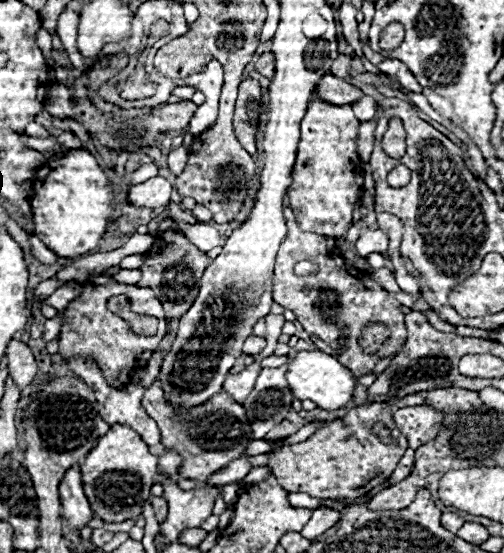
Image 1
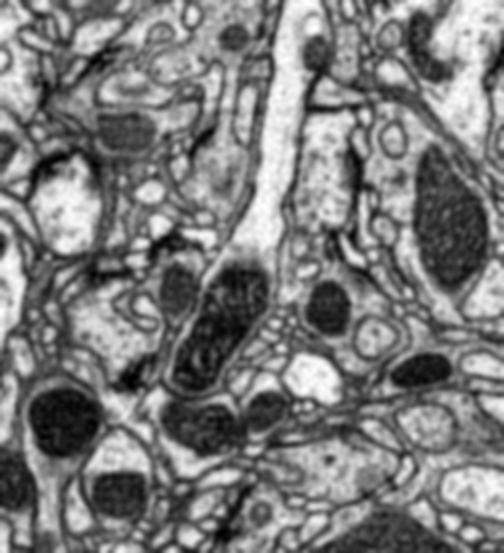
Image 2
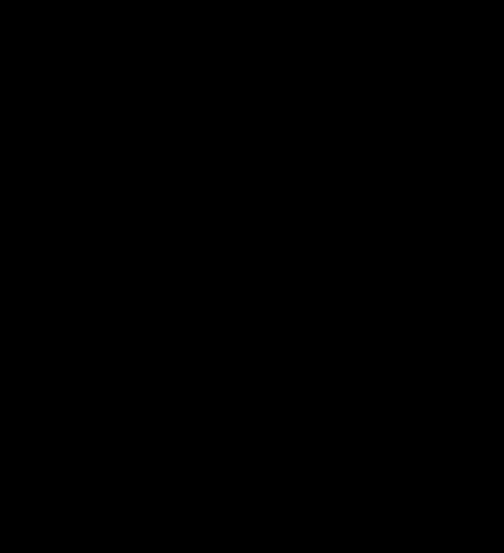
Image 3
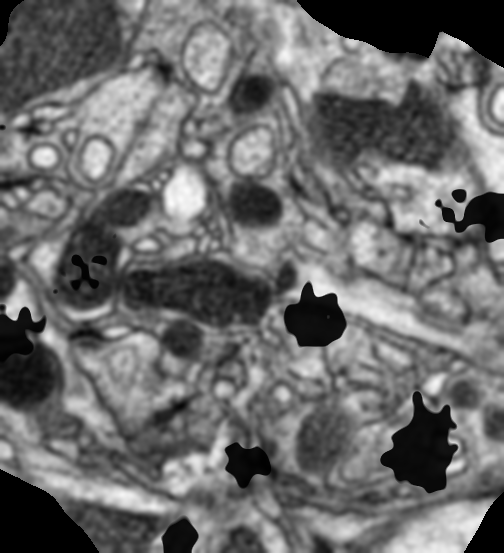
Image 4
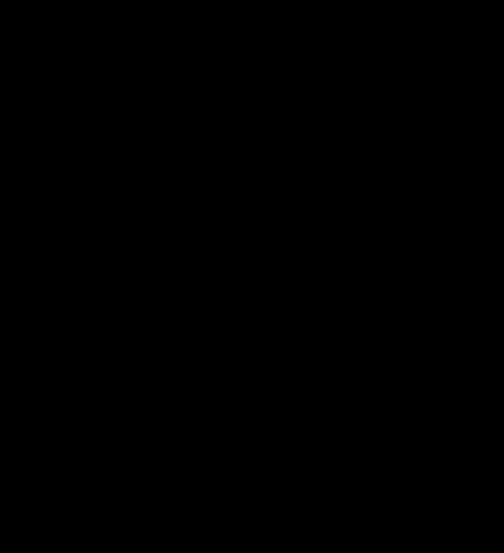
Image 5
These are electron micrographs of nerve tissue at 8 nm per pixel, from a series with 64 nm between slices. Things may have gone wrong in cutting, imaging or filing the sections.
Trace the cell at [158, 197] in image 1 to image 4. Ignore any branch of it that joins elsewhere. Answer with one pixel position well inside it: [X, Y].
[280, 394]

